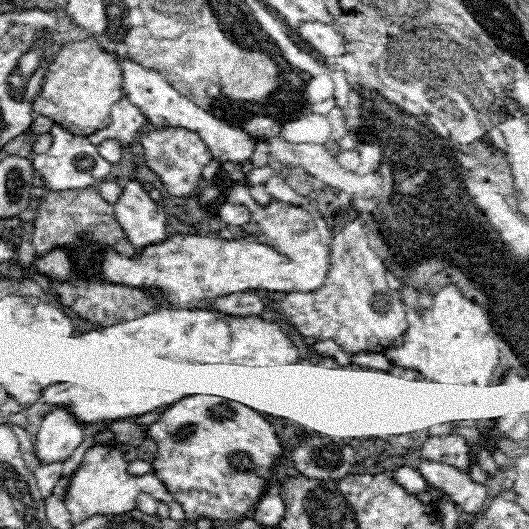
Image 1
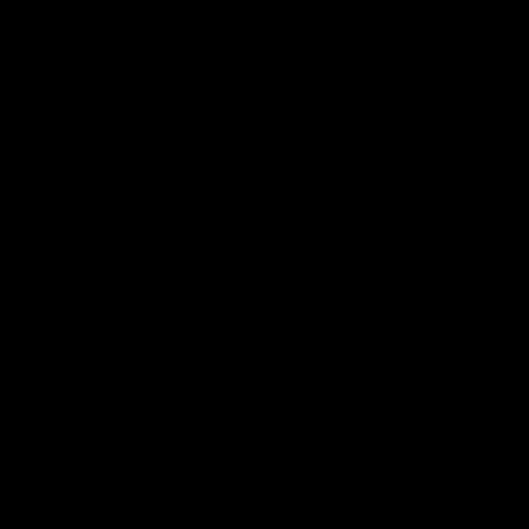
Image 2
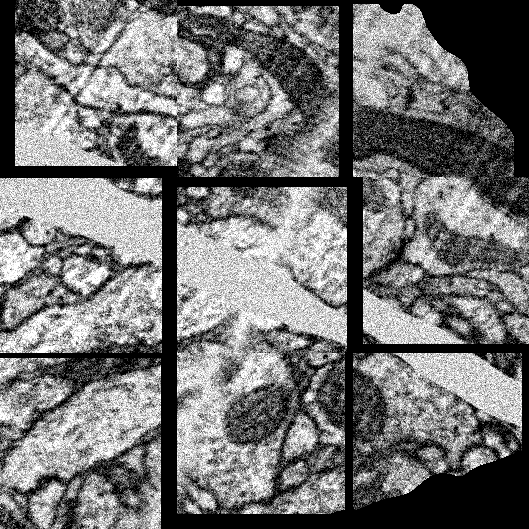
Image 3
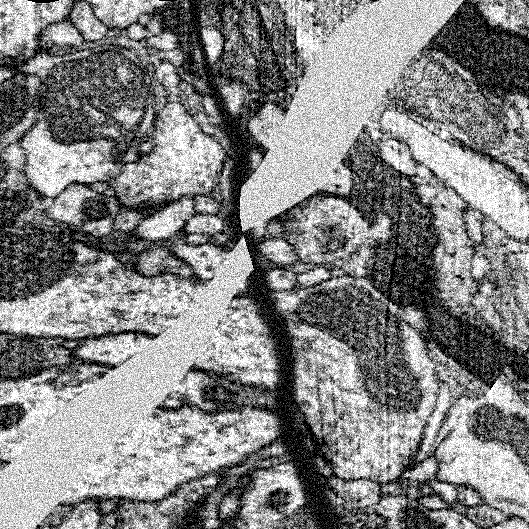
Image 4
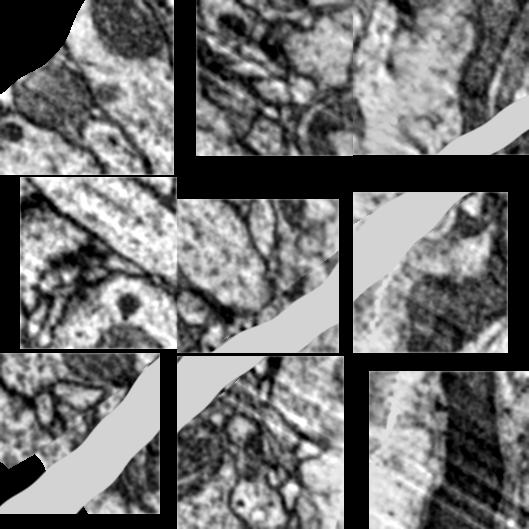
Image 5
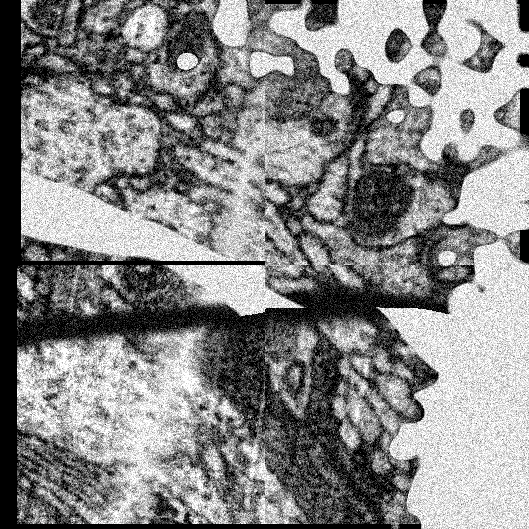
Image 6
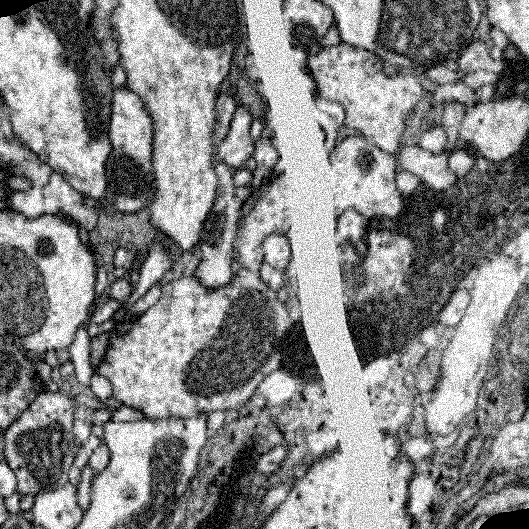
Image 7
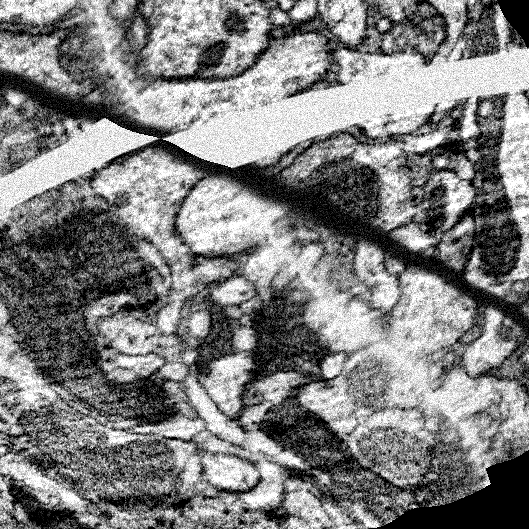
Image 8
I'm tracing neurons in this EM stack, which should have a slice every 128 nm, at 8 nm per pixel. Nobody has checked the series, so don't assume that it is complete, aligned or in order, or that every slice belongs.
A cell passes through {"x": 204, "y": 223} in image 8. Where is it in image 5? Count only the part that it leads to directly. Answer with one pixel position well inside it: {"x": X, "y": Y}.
{"x": 112, "y": 37}

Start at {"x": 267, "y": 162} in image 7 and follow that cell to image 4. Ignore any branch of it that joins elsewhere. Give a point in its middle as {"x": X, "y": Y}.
{"x": 210, "y": 225}

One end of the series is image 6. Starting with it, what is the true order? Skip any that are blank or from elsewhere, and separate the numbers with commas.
6, 7, 4, 5, 3, 1, 8

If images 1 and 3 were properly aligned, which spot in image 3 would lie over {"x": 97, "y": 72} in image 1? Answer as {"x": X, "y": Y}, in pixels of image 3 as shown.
{"x": 55, "y": 96}

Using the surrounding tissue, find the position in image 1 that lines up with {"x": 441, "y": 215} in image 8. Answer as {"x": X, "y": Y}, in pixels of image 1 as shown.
{"x": 14, "y": 185}

